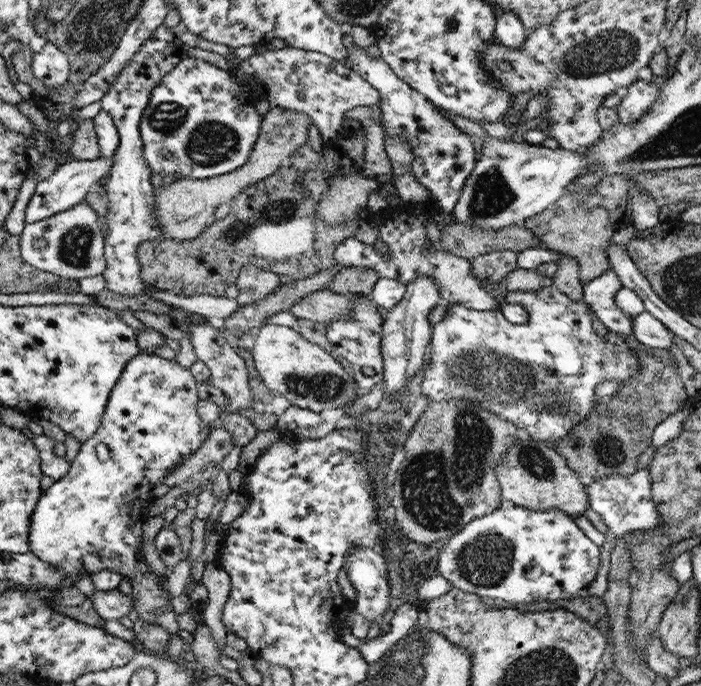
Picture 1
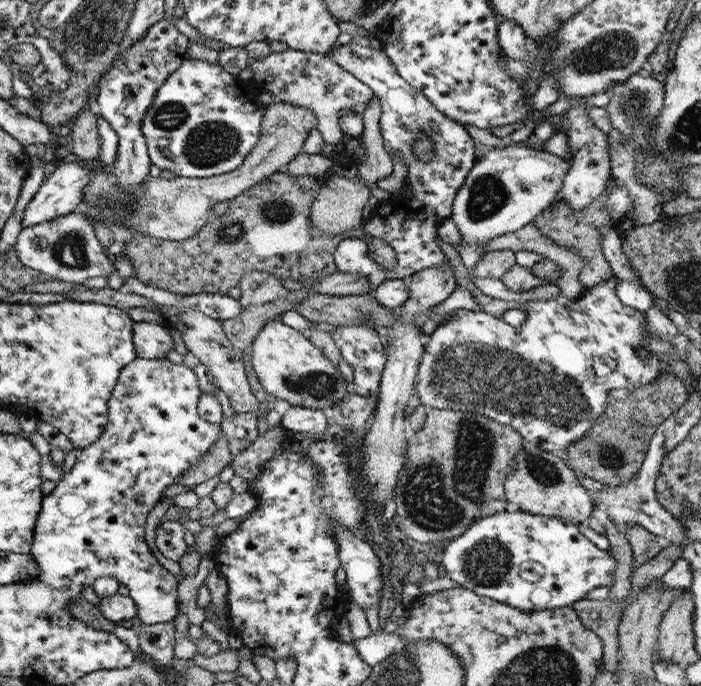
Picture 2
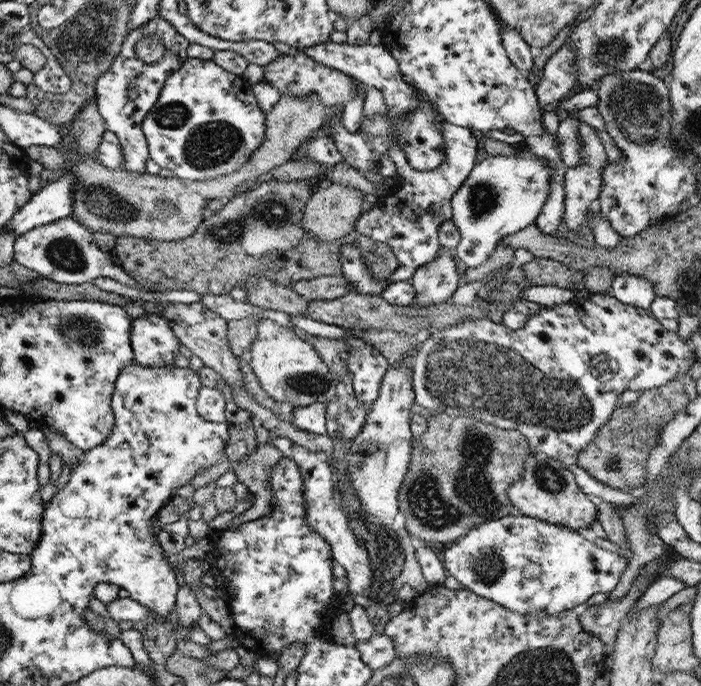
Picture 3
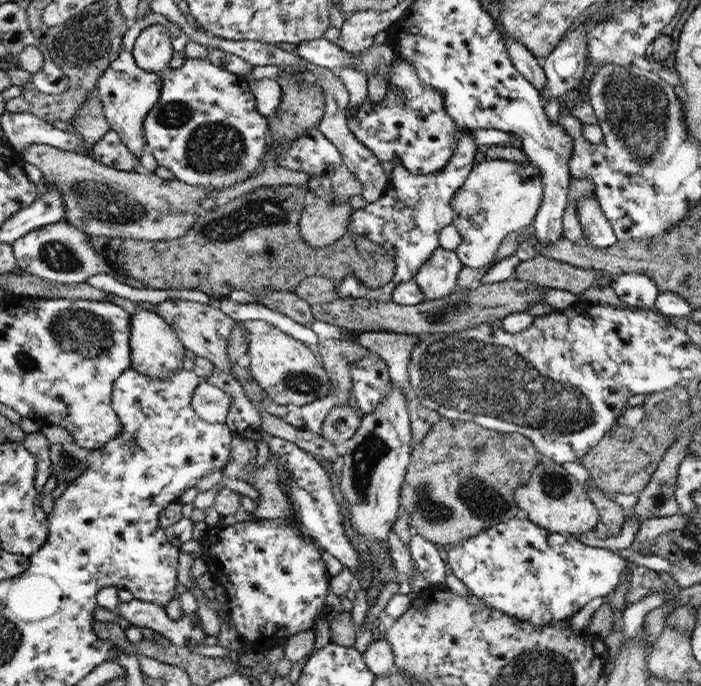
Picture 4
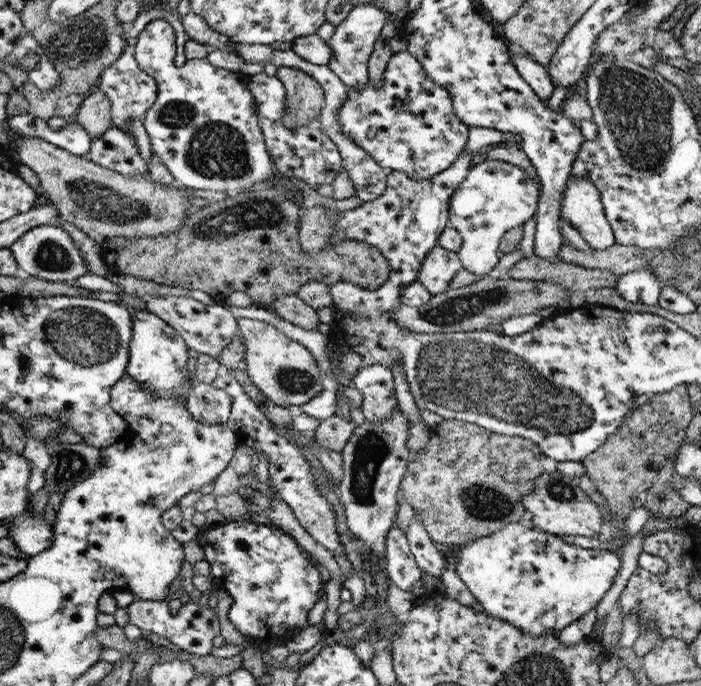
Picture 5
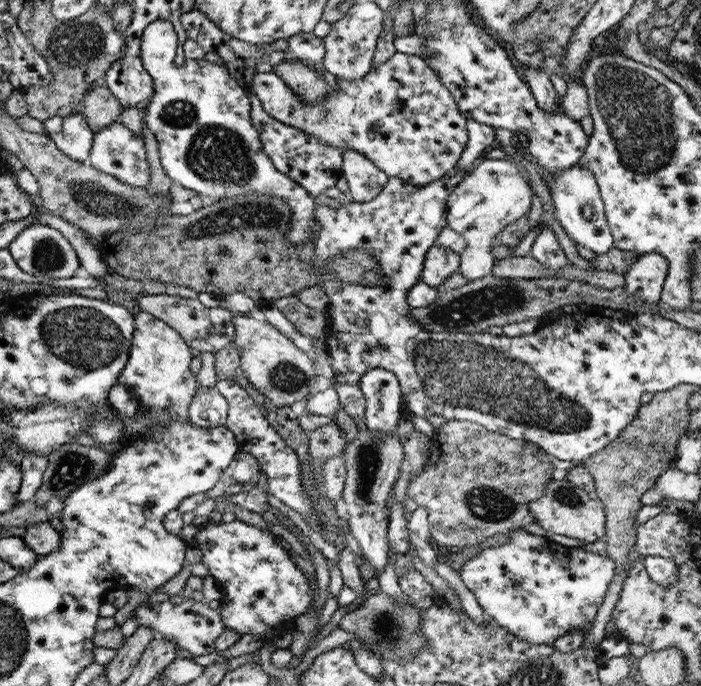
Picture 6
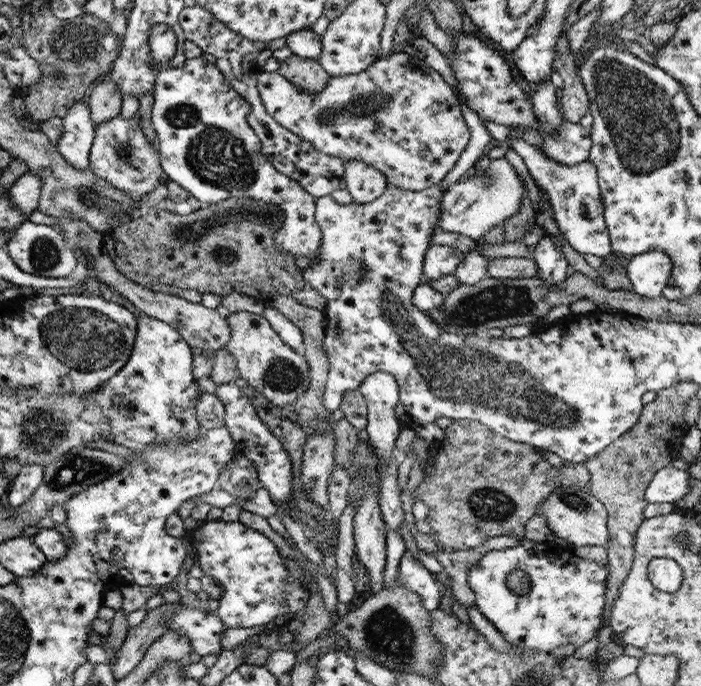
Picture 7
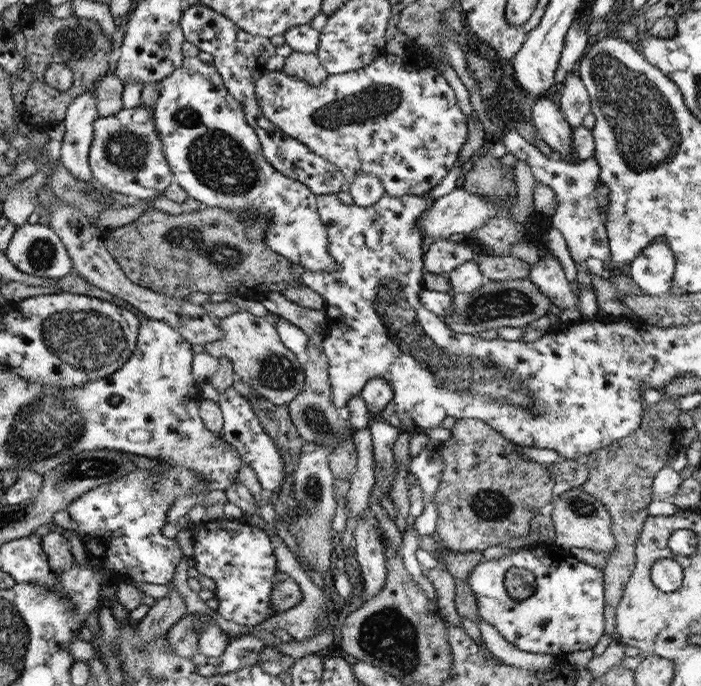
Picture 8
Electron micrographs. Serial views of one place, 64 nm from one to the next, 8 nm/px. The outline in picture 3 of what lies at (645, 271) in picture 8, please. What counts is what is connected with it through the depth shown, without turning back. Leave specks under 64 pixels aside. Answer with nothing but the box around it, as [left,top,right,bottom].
[607,275,657,309]

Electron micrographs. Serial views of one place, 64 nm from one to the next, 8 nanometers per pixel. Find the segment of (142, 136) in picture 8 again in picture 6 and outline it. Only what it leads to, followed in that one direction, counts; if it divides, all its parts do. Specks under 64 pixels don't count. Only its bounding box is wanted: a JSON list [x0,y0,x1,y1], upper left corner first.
[88,120,150,187]

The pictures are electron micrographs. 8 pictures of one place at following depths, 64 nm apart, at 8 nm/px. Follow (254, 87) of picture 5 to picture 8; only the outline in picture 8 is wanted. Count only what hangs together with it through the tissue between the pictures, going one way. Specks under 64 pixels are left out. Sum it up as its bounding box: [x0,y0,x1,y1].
[255,53,468,196]

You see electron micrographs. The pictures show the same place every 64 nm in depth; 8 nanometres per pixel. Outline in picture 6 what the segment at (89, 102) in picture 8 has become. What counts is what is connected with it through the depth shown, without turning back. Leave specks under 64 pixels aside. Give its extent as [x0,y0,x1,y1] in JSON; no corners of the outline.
[17,112,94,163]

